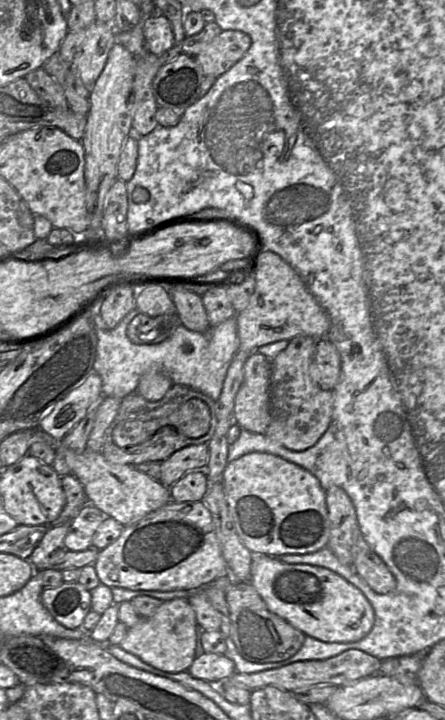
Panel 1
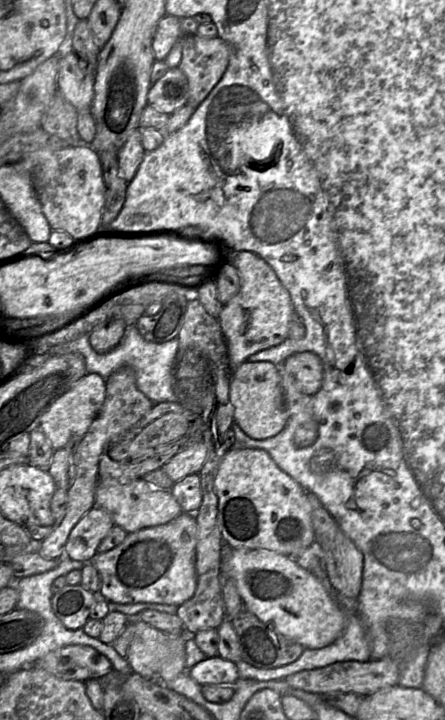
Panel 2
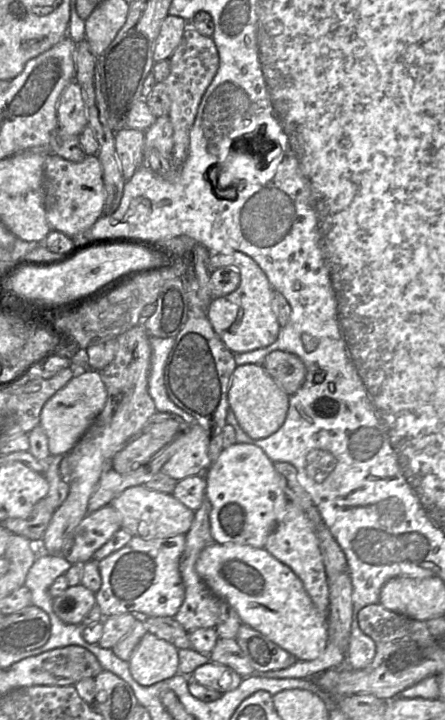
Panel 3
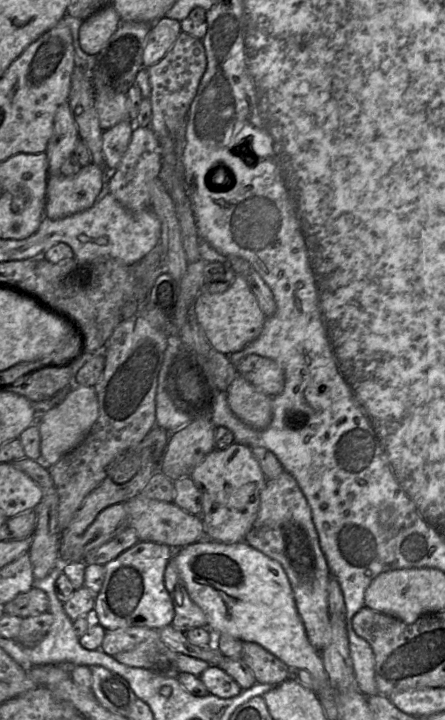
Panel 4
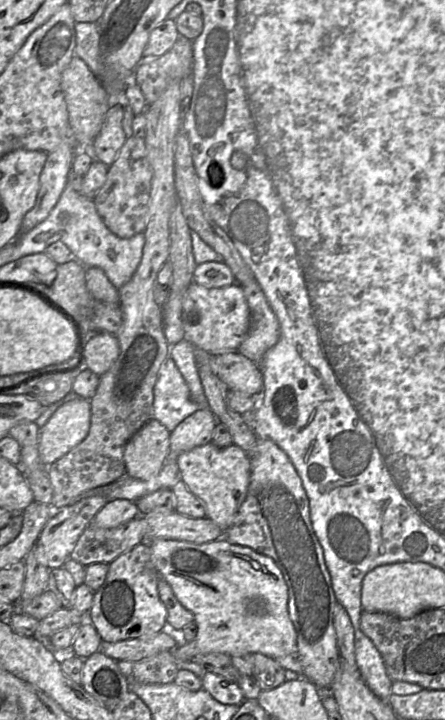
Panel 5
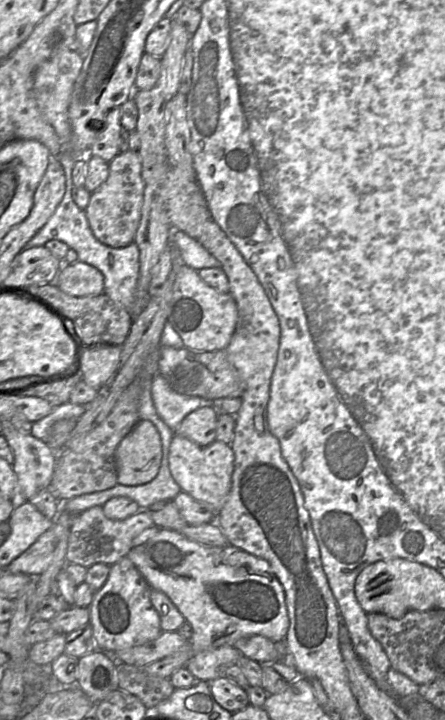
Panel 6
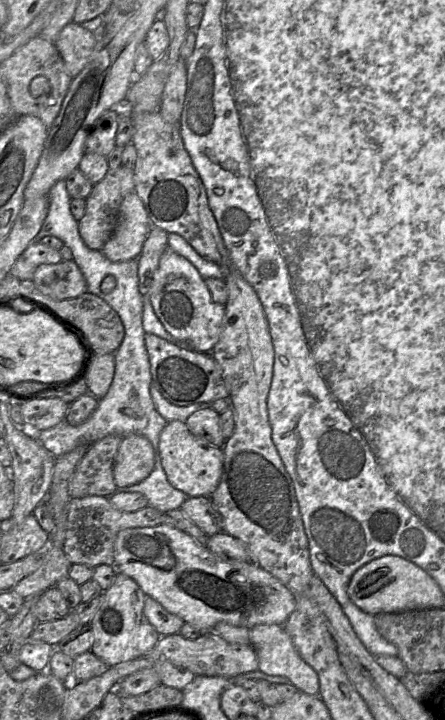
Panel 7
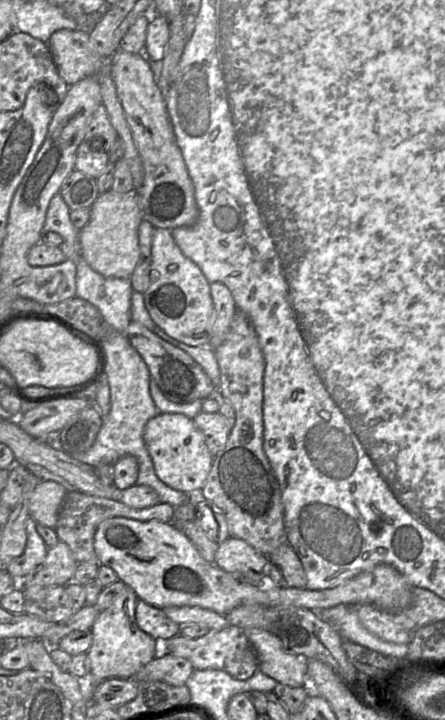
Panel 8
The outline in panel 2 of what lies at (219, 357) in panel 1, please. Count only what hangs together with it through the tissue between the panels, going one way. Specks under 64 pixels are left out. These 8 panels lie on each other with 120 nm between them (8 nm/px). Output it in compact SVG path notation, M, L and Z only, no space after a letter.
M136 325L127 326L120 343L106 353L97 353L89 343L89 335L82 335L72 341L58 344L50 348L46 353L49 355L64 355L68 353L80 353L86 363L88 373L97 373L105 380L116 370L123 366L130 366L136 374L138 389L151 400L153 404L161 402L175 402L176 397L171 387L171 370L177 355L179 340L173 338L163 343L154 343L144 339L139 333Z

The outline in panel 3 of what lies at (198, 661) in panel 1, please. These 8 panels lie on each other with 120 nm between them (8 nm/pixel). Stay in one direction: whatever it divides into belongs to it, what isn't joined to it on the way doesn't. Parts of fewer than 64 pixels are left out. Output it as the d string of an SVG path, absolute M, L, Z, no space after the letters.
M210 661L196 668L191 679L224 694L235 690L241 684L243 677L228 666Z

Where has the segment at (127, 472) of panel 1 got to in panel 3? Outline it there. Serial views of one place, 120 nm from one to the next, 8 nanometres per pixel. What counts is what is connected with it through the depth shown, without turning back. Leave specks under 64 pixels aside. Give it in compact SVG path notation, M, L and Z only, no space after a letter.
M144 485L127 488L111 502L111 505L121 514L121 528L129 531L132 536L145 539L186 535L195 515L195 511L184 506L172 494L151 490Z

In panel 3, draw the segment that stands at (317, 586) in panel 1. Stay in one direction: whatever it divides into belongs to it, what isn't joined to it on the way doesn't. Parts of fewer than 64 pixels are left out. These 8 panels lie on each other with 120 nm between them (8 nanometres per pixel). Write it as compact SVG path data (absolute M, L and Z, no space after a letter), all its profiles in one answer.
M212 542L200 553L196 571L219 600L226 600L237 611L243 624L261 632L297 660L311 661L324 651L328 643L327 616L317 610L298 576L264 548Z

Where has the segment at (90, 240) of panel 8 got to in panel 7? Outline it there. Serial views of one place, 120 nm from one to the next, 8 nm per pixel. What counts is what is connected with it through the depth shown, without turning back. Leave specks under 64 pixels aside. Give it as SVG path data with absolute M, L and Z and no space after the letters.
M132 191L121 202L116 226L101 251L112 262L136 259L152 228L143 201Z

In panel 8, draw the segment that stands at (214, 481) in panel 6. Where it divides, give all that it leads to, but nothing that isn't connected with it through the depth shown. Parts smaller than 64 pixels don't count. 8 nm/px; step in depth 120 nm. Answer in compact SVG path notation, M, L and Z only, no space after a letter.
M159 413L145 425L143 440L152 459L155 473L162 482L187 494L201 492L214 457L209 452L204 436L193 419L183 414Z

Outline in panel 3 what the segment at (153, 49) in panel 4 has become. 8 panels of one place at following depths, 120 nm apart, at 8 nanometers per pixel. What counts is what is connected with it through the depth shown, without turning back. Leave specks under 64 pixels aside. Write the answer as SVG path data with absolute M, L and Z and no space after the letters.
M168 15L155 41L153 60L155 63L169 59L179 45L188 23L181 17Z

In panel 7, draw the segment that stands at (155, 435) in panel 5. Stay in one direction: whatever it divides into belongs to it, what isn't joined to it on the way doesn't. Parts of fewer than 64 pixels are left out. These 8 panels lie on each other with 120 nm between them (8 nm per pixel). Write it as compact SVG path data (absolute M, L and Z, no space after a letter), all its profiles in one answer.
M138 434L123 437L113 468L117 488L142 482L151 474L154 465L154 449L146 437Z

